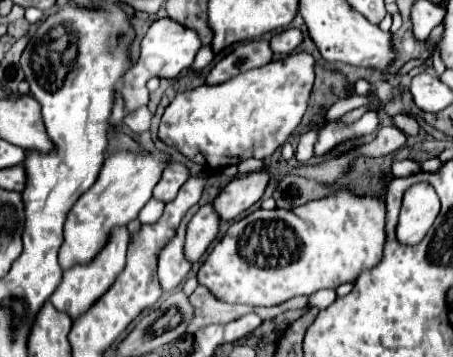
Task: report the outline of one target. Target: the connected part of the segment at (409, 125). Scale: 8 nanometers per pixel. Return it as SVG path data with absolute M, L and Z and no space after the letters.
M397 115L397 117L393 117L393 123L405 135L417 135L419 133L419 123L413 117L409 117L409 115Z

